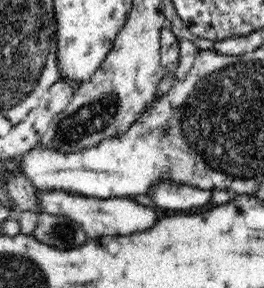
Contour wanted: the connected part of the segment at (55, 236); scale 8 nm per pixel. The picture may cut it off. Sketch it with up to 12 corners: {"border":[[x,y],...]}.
{"border":[[40,213],[31,235],[59,249],[88,240],[68,216]]}

